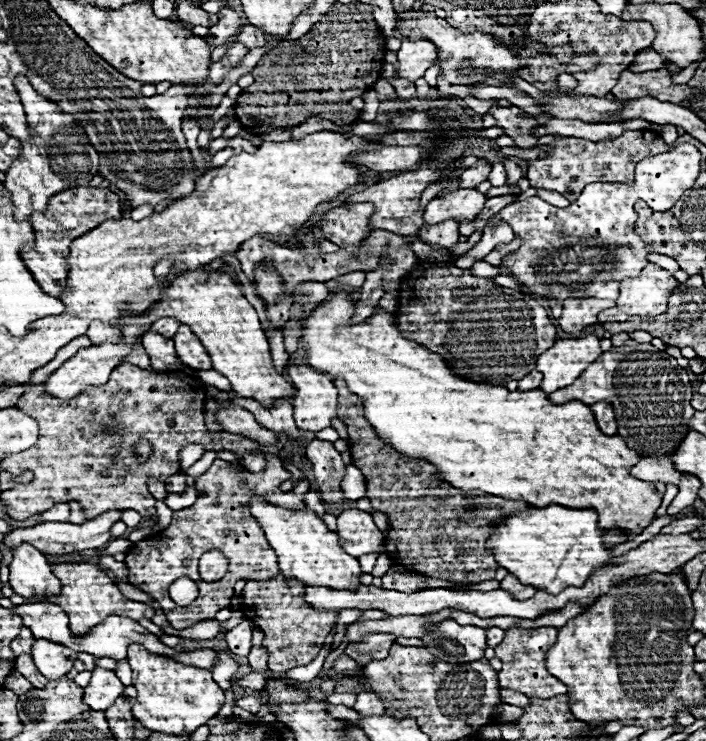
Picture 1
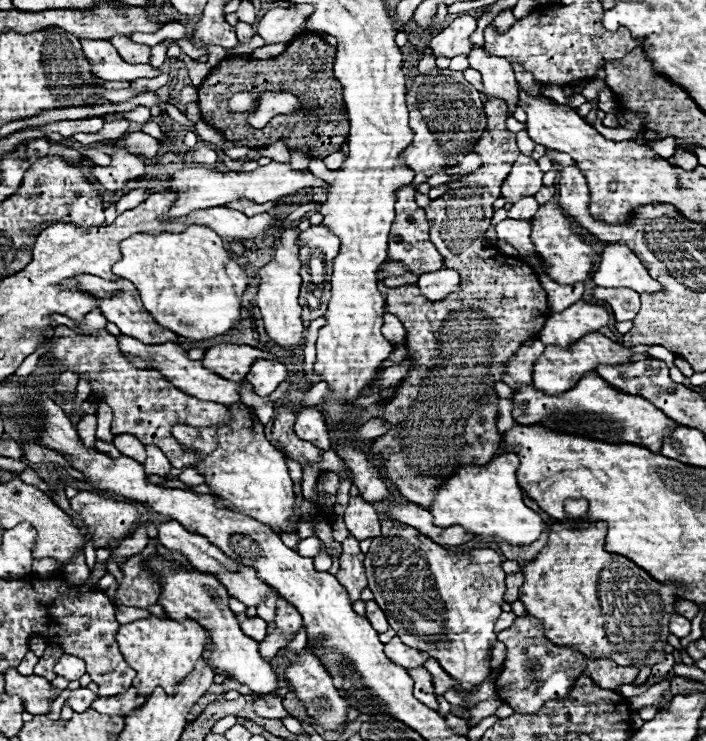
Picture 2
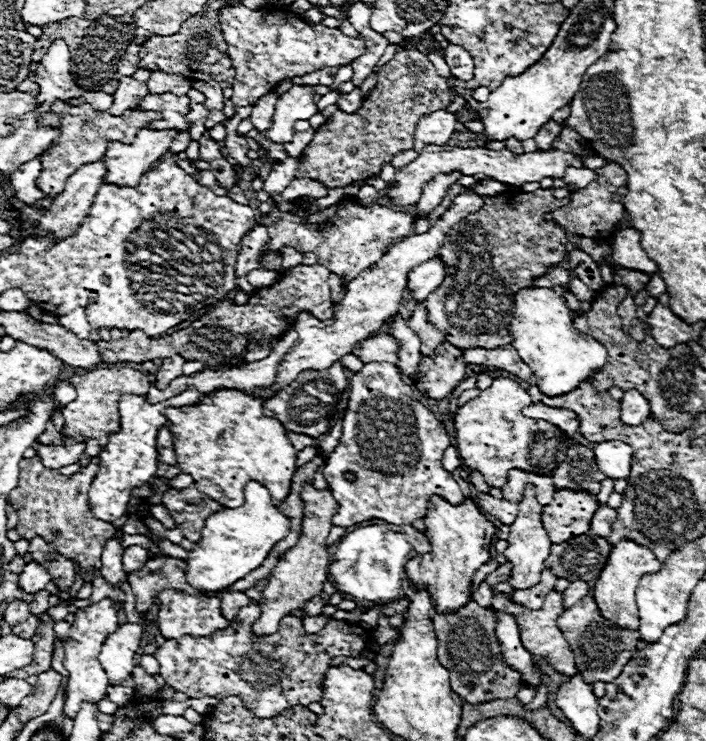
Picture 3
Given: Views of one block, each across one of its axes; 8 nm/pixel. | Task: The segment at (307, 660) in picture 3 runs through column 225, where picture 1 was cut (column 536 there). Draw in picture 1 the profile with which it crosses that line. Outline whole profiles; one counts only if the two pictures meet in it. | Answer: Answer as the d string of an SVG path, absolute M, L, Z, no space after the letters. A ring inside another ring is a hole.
M512 628L508 630L504 640L494 648L496 658L504 662L502 670L498 672L500 686L506 690L522 692L528 698L554 698L558 694L566 694L566 686L558 678L548 674L546 664L544 664L544 656L550 650L550 646L554 646L556 634L558 634L556 628L536 628L536 630Z

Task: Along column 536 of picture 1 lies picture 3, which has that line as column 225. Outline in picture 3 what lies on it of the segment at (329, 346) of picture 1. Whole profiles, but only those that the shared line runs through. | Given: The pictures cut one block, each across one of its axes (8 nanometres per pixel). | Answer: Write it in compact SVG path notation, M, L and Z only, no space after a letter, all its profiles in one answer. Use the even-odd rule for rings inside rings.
M218 390L204 398L200 406L166 408L164 416L168 416L168 428L174 434L176 466L194 478L200 492L224 508L242 506L244 484L250 480L264 482L276 506L288 498L296 472L294 448L284 426L262 414L260 398L236 390Z

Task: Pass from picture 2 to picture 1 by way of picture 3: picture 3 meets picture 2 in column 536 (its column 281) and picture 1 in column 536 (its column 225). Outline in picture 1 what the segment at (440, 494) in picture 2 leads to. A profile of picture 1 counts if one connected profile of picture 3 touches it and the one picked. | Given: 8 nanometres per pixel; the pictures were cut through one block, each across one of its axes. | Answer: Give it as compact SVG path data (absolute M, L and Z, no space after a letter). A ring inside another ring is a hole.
M550 504L530 512L508 516L500 522L488 540L496 562L514 574L520 582L532 584L548 594L558 594L568 586L580 588L592 572L614 562L612 548L604 546L606 532L598 528L596 510L572 510Z

